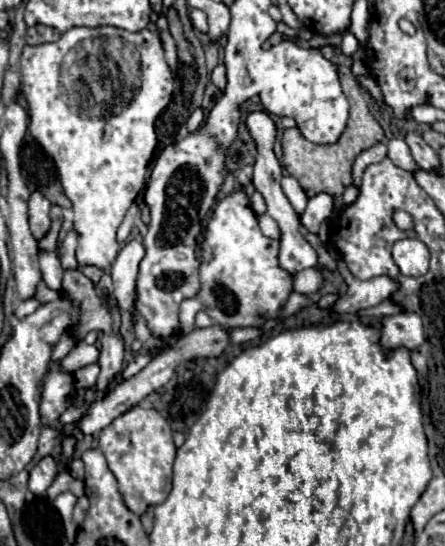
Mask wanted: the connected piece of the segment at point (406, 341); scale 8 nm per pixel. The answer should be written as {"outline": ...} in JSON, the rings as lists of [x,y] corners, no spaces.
{"outline":[[[400,313],[392,317],[382,319],[382,347],[384,349],[396,349],[396,347],[406,347],[406,349],[416,349],[420,347],[426,337],[424,337],[424,327],[422,319],[416,313]]]}

